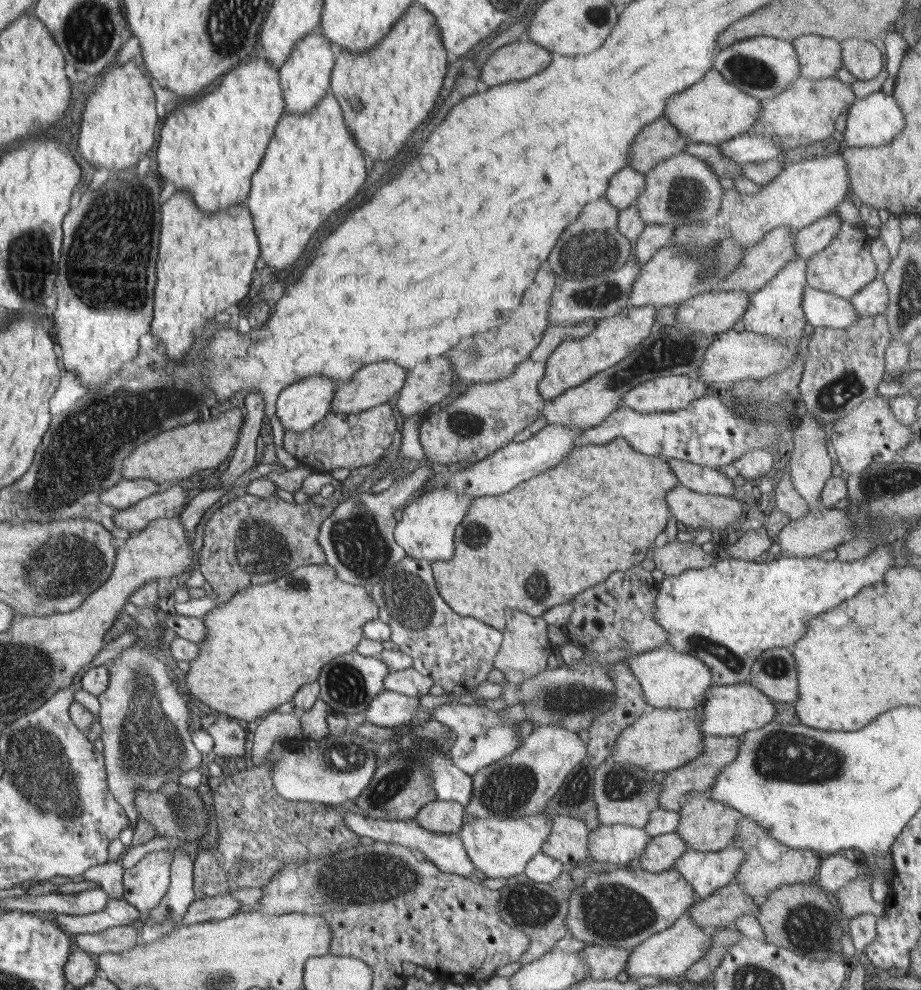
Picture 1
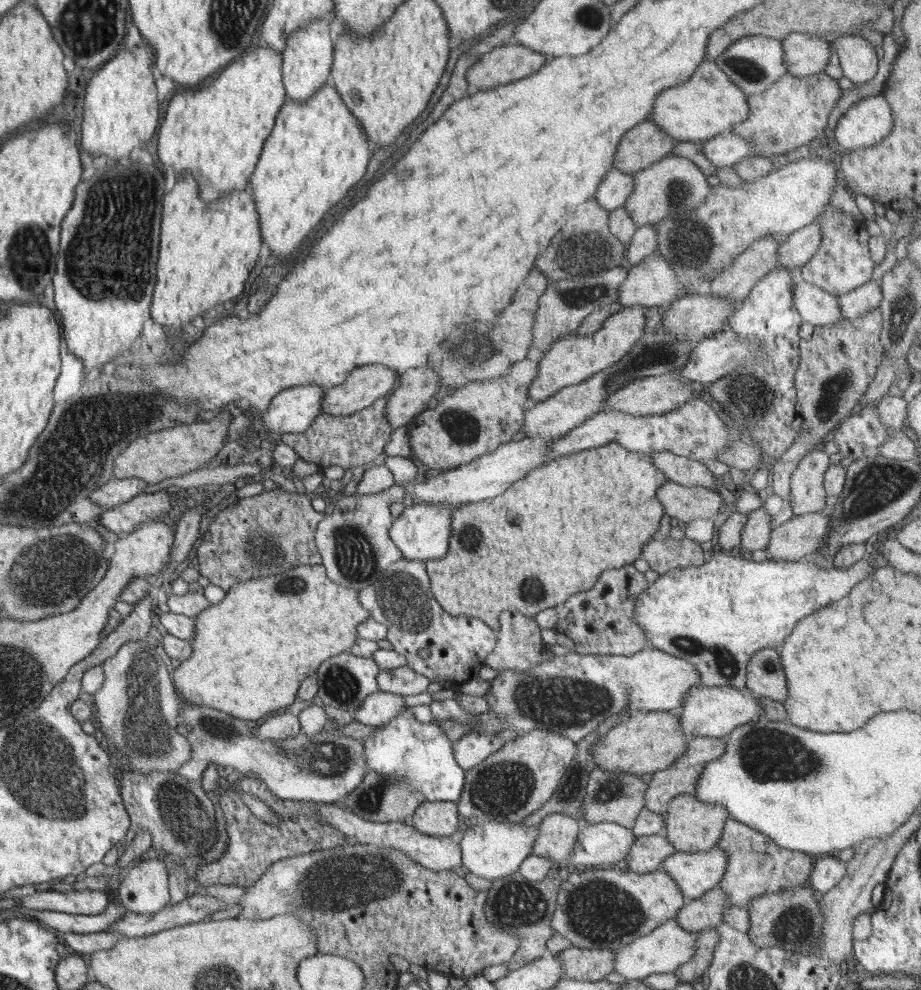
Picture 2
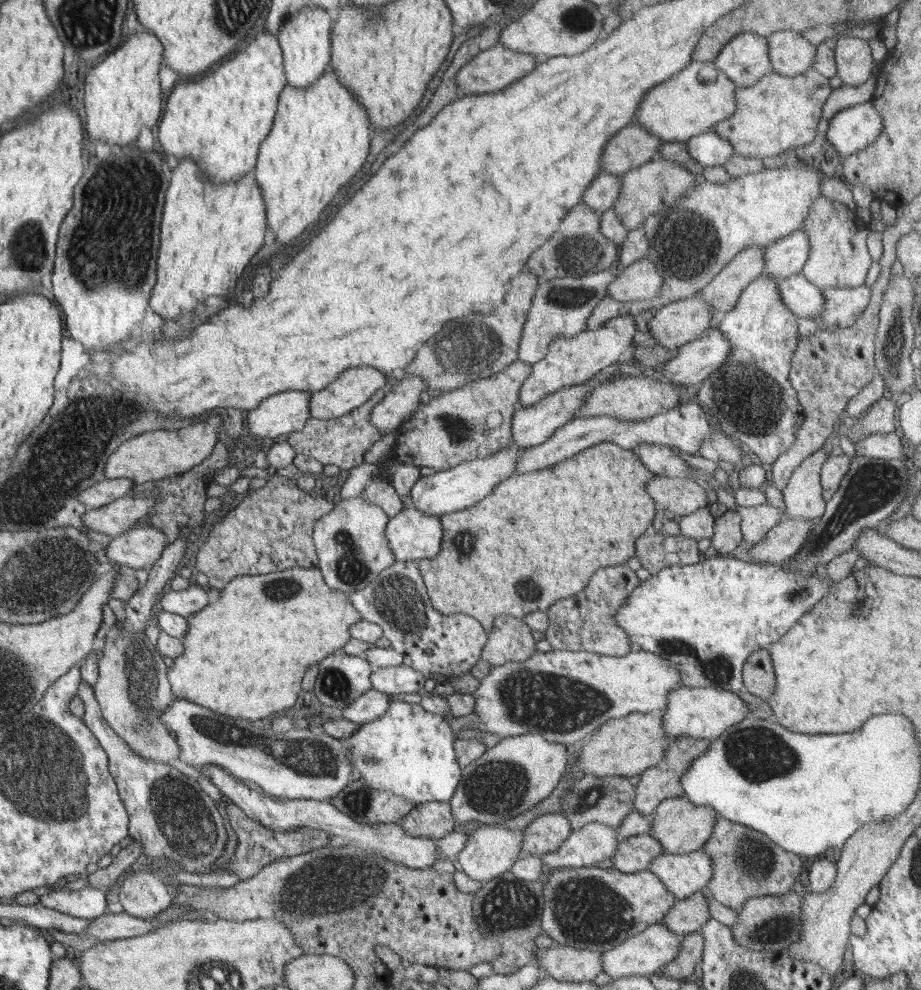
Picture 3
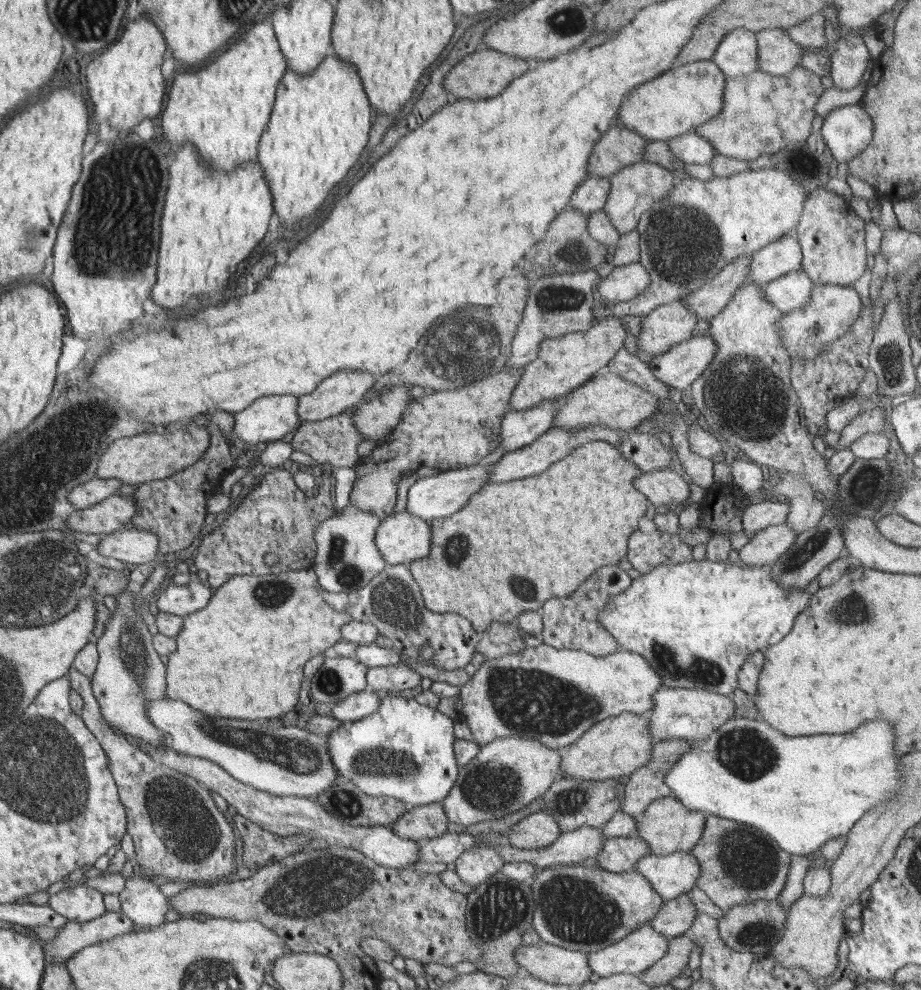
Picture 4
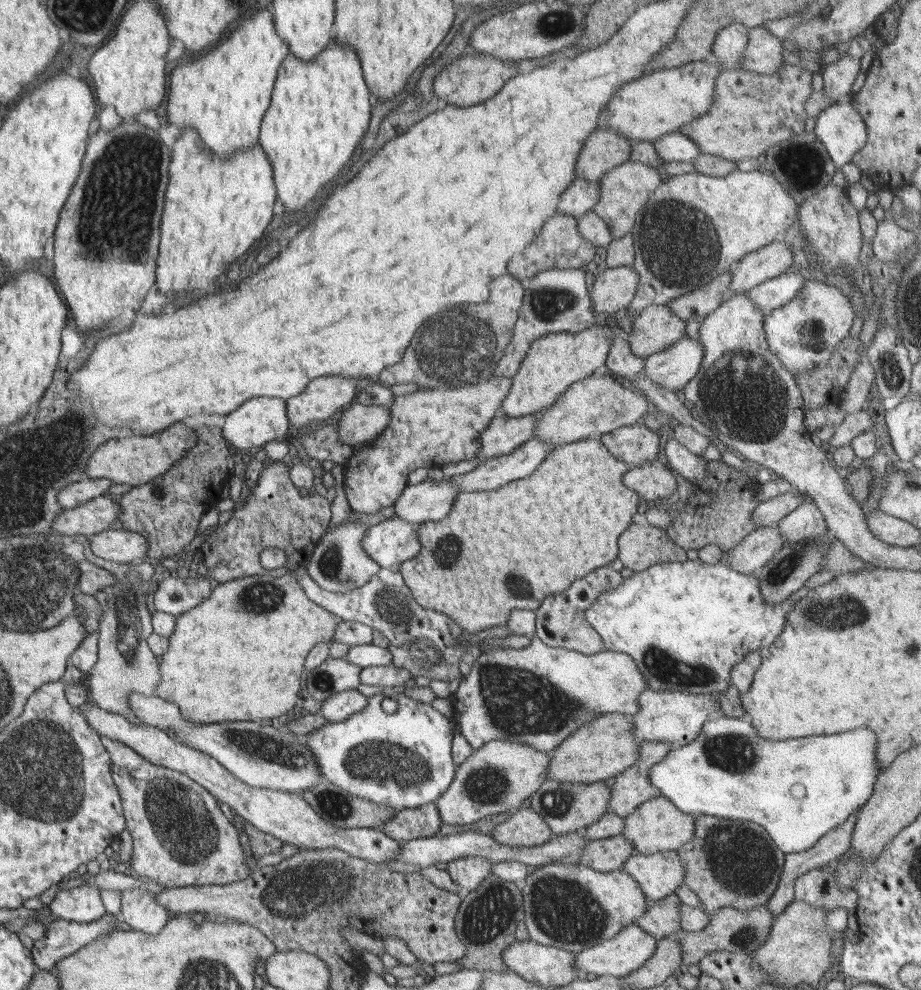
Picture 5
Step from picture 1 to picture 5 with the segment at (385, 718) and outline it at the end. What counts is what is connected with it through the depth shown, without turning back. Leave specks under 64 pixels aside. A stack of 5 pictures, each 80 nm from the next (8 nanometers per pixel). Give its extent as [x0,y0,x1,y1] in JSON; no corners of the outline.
[322,689,366,723]

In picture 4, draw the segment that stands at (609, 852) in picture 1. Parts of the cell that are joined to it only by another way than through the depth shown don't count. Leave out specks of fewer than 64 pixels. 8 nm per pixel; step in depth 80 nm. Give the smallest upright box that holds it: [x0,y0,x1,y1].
[494,826,607,870]

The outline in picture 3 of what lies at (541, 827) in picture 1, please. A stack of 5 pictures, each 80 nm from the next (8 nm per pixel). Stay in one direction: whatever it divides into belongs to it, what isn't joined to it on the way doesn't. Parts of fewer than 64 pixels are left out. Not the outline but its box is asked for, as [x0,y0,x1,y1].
[457,823,522,883]

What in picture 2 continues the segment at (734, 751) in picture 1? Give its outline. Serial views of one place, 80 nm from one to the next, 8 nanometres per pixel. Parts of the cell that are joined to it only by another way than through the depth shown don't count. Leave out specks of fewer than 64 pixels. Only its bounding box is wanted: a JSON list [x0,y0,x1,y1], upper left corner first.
[645,737,725,813]

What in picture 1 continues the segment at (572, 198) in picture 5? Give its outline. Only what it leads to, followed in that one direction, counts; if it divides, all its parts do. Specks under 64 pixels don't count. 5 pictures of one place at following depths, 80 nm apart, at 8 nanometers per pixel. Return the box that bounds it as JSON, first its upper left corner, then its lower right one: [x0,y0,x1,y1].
[604,166,646,212]

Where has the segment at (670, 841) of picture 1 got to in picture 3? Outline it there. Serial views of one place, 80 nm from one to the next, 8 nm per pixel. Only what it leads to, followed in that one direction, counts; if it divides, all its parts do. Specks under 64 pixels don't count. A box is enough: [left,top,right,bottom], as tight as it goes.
[610,833,662,873]

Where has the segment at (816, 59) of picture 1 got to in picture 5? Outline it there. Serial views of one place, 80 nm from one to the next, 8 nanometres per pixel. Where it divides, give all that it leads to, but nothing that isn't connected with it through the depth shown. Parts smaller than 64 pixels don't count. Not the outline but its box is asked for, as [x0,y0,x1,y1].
[738,26,785,73]

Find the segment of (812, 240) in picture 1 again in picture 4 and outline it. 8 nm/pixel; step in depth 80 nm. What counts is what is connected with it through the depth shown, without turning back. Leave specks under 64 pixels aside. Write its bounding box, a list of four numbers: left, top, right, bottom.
[746,231,802,285]

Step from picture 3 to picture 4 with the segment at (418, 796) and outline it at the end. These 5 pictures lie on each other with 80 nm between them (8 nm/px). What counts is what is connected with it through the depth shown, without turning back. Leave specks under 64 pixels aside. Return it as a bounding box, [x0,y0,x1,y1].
[327,693,458,807]

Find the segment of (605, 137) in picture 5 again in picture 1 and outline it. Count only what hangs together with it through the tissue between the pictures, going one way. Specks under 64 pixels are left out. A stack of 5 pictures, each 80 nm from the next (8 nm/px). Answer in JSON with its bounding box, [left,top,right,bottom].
[627,118,688,173]

